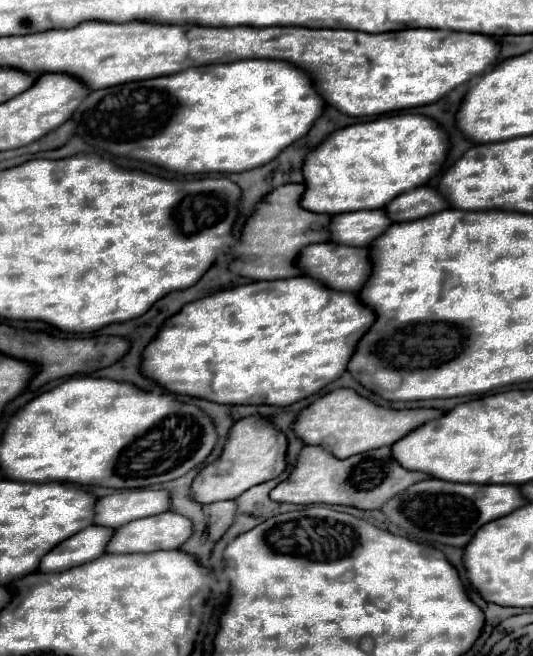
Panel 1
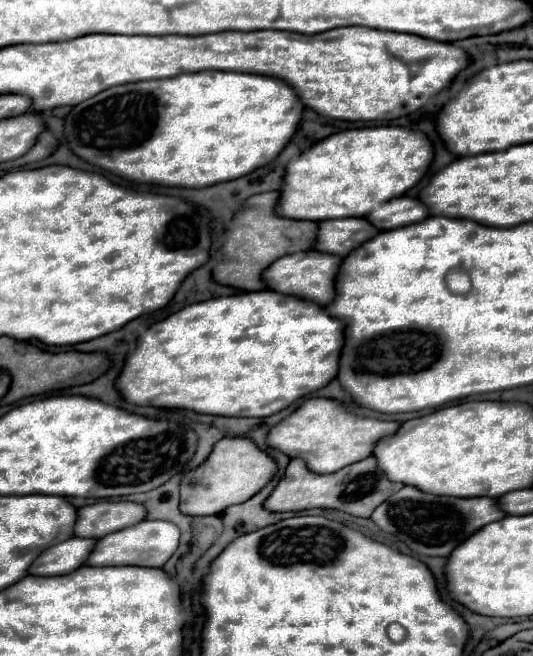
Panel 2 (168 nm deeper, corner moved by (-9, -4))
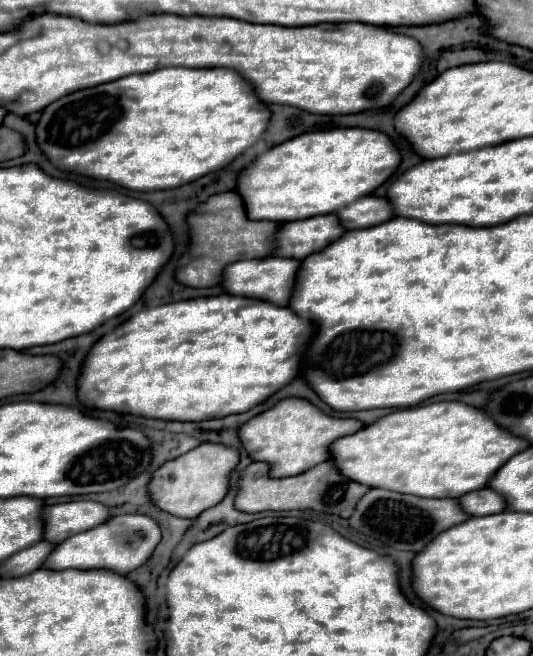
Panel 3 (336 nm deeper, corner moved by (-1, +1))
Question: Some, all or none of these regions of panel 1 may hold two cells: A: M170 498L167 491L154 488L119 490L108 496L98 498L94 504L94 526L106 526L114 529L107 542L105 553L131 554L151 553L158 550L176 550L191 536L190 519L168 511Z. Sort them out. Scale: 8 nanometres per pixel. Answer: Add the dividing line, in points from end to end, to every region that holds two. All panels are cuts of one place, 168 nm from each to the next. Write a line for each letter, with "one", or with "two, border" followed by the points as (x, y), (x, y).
A: two, border (167, 511), (132, 519), (114, 529)

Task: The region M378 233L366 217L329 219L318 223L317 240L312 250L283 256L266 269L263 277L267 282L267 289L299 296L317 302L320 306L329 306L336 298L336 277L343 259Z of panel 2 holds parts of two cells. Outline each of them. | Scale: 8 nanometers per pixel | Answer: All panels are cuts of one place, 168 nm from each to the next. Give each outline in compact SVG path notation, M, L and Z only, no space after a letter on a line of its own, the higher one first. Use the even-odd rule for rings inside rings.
M366 217L324 220L318 223L318 235L313 249L344 259L378 233L377 228Z
M316 249L295 252L272 263L264 272L263 277L267 282L267 289L299 296L299 298L308 299L317 302L320 306L327 307L336 298L336 277L342 261L340 256L319 252Z

